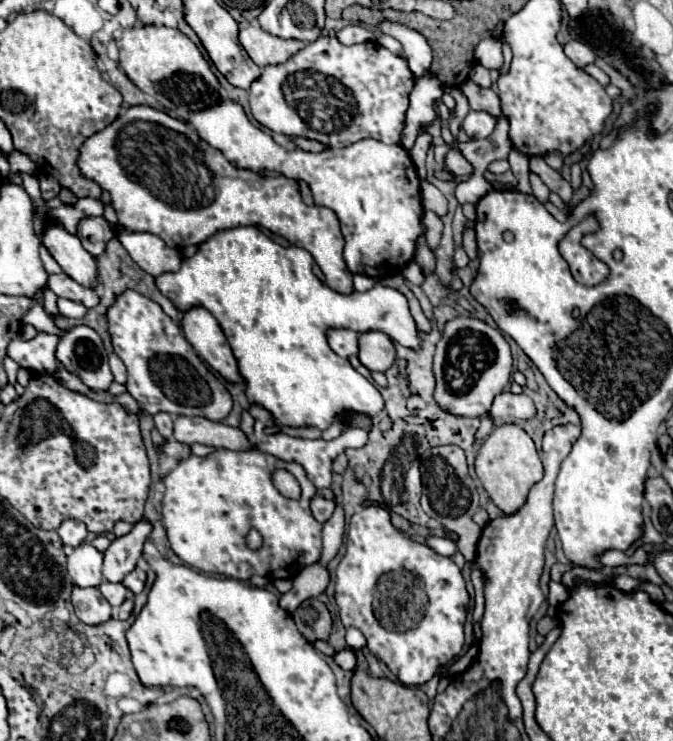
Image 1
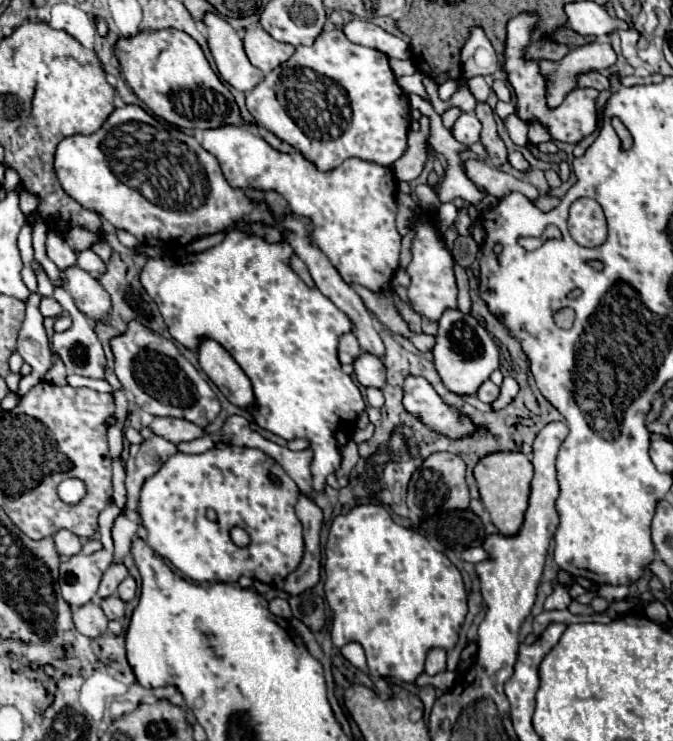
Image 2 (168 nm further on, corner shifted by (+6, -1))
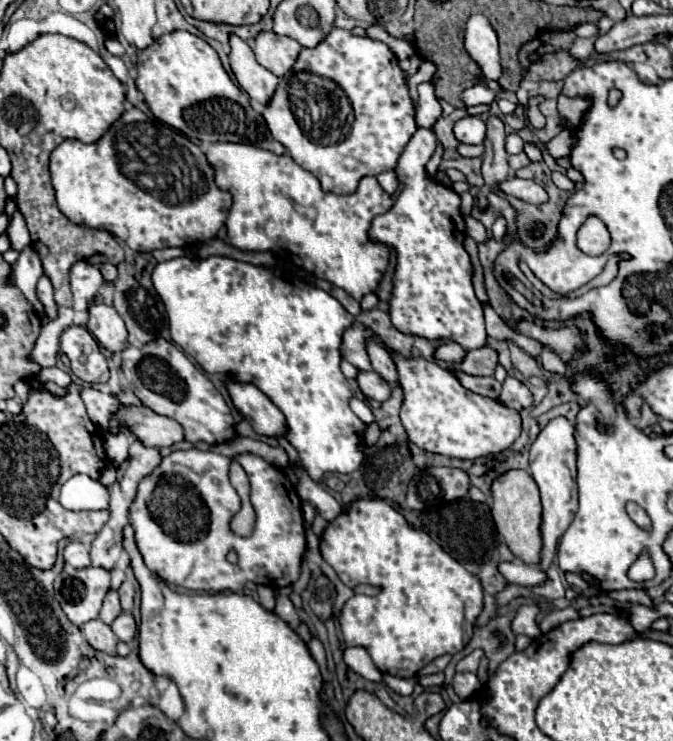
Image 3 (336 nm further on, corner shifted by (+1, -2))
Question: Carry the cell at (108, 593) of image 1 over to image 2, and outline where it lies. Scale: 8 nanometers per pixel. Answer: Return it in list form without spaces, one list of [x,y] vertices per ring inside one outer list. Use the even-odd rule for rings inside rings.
[[[111,596],[111,598],[103,598],[103,602],[99,602],[99,606],[103,608],[105,616],[109,620],[121,620],[123,612],[125,612],[125,602],[119,596]]]

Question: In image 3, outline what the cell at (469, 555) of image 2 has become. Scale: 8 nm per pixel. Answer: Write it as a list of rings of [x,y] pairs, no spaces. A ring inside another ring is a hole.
[[[500,563],[500,573],[516,585],[526,585],[526,587],[534,587],[534,585],[544,585],[548,581],[546,571],[542,571],[540,567],[532,567],[532,565],[524,565],[524,563]]]

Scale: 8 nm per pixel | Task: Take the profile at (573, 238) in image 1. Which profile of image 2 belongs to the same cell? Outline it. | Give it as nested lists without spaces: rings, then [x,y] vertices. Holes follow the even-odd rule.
[[[579,198],[573,202],[569,210],[569,232],[571,237],[581,246],[596,247],[605,242],[608,229],[601,206],[591,198]]]

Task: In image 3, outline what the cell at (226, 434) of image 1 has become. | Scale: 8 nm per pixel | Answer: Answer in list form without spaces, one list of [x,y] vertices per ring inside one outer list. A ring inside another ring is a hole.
[[[120,405],[110,419],[108,431],[118,433],[120,427],[128,427],[140,443],[144,443],[146,447],[156,447],[156,449],[170,447],[172,443],[178,443],[184,439],[184,431],[180,423],[154,413],[146,405],[140,405],[140,407]]]

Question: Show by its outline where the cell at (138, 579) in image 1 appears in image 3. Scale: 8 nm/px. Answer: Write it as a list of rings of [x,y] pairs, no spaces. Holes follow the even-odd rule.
[[[124,581],[118,589],[118,595],[120,595],[120,605],[122,605],[122,611],[124,613],[130,613],[132,611],[132,599],[134,599],[134,587]]]

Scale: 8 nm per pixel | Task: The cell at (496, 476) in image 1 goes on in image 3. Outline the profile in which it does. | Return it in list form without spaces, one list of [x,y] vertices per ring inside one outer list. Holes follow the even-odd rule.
[[[508,471],[500,475],[492,483],[492,517],[496,523],[496,529],[500,537],[506,541],[510,551],[526,565],[538,565],[540,563],[540,551],[542,551],[542,507],[540,507],[540,495],[534,479],[526,471]]]

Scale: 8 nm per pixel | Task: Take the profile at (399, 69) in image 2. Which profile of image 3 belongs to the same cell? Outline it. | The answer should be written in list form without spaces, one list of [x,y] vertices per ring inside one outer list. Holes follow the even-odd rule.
[[[432,83],[418,85],[418,93],[420,95],[418,95],[418,107],[415,112],[416,123],[420,127],[432,129],[442,115],[442,107],[439,100],[434,97]]]

